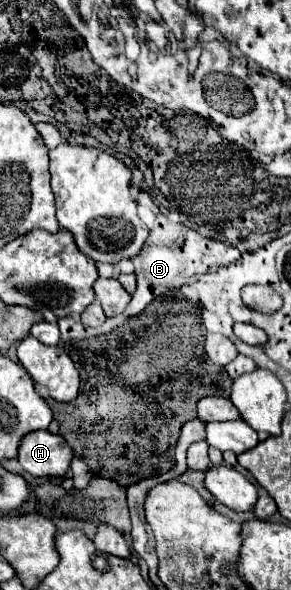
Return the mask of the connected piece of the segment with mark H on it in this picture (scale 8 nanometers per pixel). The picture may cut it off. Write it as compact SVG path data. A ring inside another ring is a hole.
M32 431L20 441L18 463L36 477L64 477L70 469L74 453L60 435L48 431Z

